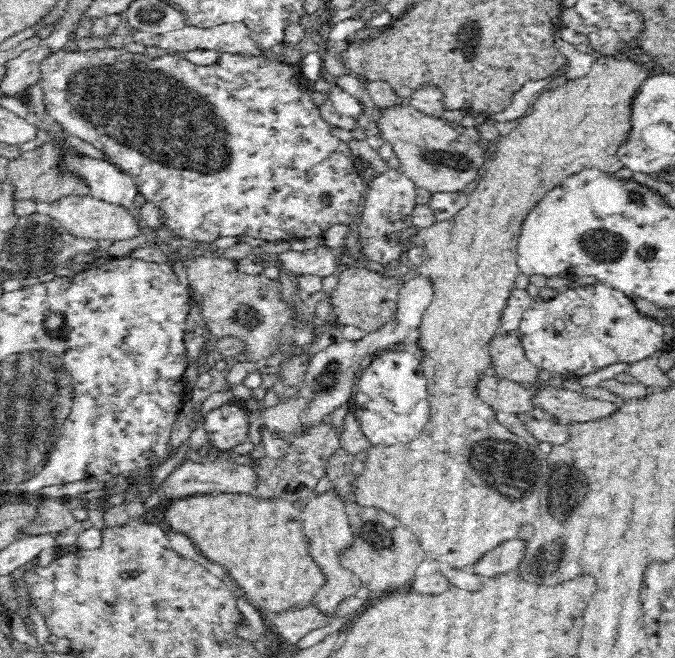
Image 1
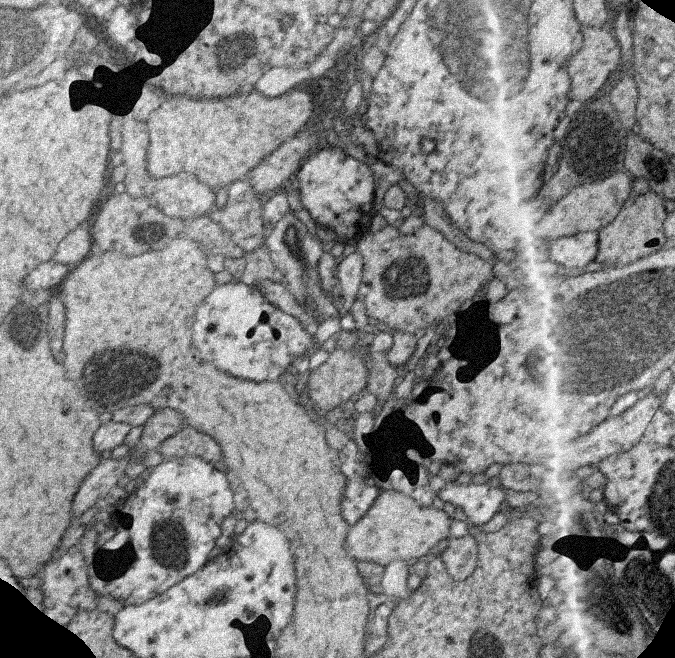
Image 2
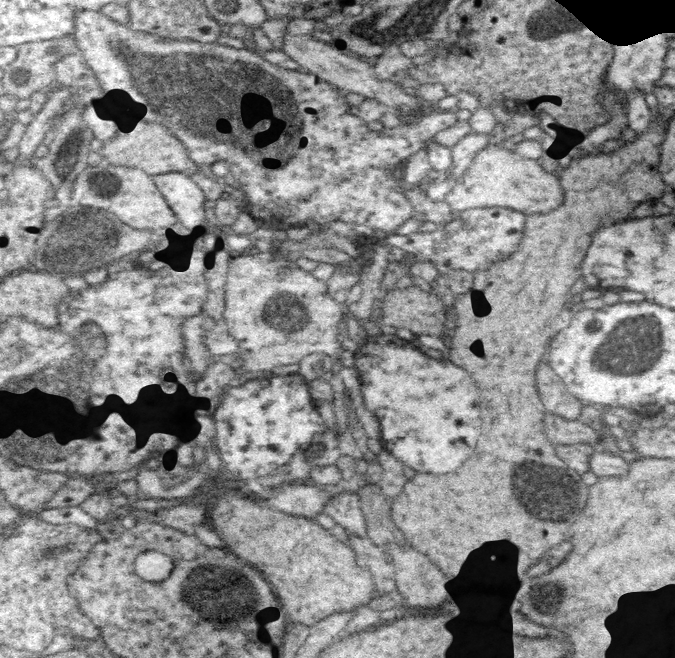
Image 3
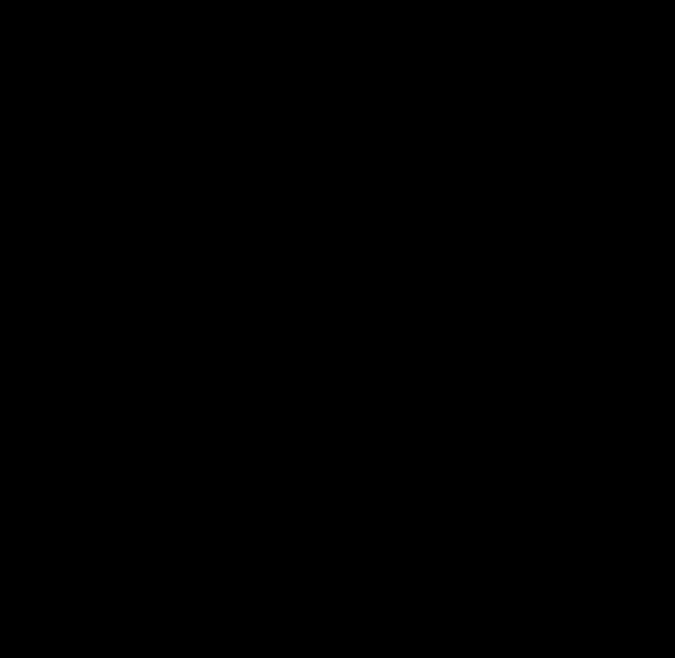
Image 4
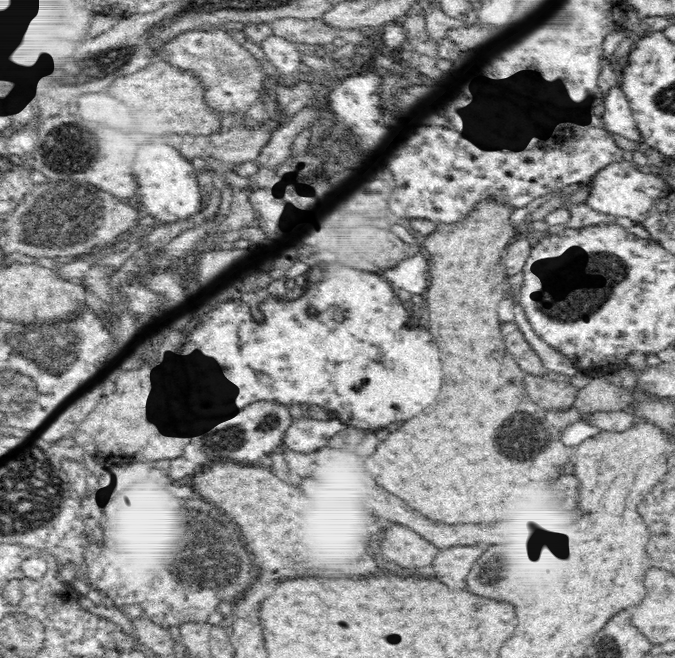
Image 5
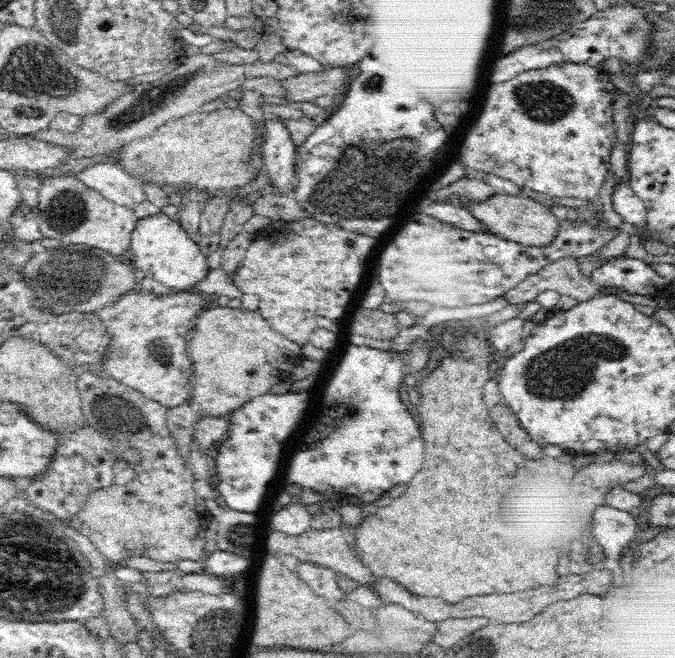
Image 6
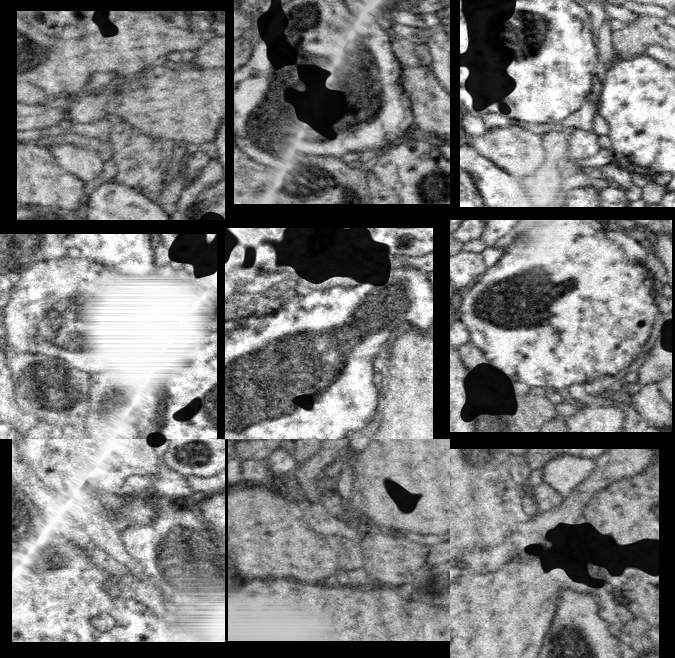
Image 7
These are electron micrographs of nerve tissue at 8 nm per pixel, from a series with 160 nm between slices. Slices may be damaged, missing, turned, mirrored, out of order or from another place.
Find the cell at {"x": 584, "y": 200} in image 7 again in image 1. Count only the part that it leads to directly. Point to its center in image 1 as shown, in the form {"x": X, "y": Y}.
{"x": 581, "y": 330}

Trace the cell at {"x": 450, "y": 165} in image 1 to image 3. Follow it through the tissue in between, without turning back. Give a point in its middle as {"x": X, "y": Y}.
{"x": 499, "y": 177}

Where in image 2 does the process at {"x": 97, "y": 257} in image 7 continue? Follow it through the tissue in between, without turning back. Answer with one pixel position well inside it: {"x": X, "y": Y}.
{"x": 573, "y": 251}

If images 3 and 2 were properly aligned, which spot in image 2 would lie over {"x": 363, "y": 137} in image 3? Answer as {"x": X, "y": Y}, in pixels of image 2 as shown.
{"x": 502, "y": 447}

